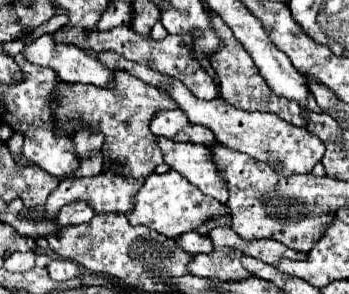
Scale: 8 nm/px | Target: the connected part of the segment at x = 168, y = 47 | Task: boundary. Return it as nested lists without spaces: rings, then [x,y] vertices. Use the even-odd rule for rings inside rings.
[[[124,25],[124,27],[114,27],[110,31],[84,31],[80,27],[62,27],[60,31],[54,33],[54,41],[56,43],[64,43],[64,45],[76,45],[82,49],[92,49],[94,53],[102,53],[102,51],[114,51],[118,55],[122,55],[128,61],[146,65],[166,77],[172,77],[176,81],[182,81],[198,99],[216,99],[218,97],[218,85],[214,83],[214,79],[202,71],[200,63],[194,59],[192,55],[192,39],[190,35],[168,35],[162,41],[152,39],[150,35],[136,35],[132,31],[132,27]]]

